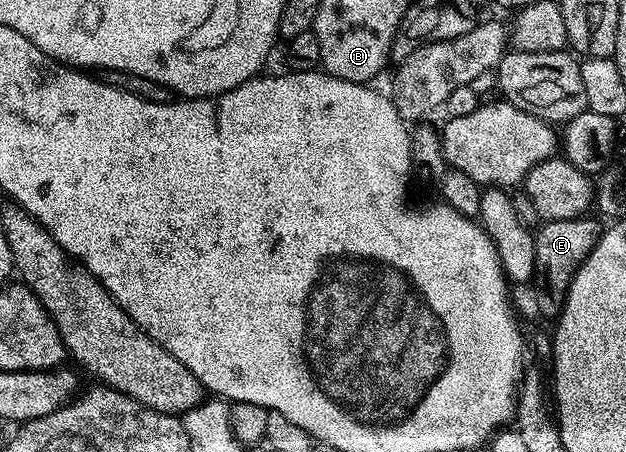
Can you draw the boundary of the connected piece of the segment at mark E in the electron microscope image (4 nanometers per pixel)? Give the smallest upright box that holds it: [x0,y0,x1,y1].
[535,215,602,318]

